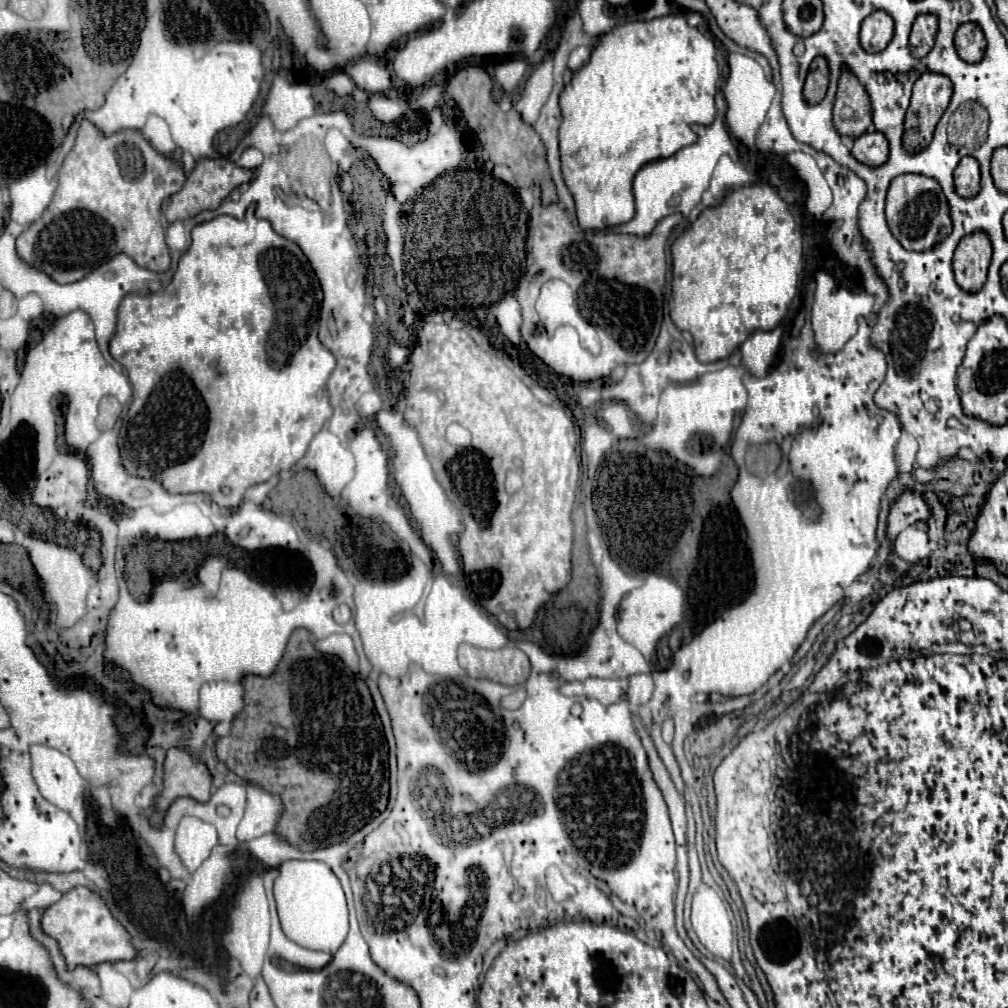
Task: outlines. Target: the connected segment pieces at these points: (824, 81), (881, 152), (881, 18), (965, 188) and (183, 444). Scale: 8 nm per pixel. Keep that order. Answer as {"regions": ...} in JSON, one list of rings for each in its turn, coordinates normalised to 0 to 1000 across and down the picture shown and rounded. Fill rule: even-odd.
{"regions":[[[[812,56],[806,60],[804,69],[802,69],[802,77],[798,83],[798,97],[804,103],[812,103],[821,89],[821,81],[823,81],[823,69],[821,69],[821,62],[817,56]]],[[[859,131],[847,139],[845,155],[859,165],[873,165],[881,159],[881,139],[875,131]]],[[[869,10],[855,22],[853,44],[859,52],[873,52],[883,44],[885,32],[887,32],[885,16],[877,10]]],[[[956,155],[946,169],[948,190],[956,196],[964,196],[972,190],[972,163],[964,155]]],[[[248,206],[244,208],[244,214],[240,218],[232,214],[214,214],[206,220],[192,224],[190,242],[179,254],[177,268],[173,270],[169,282],[145,294],[123,294],[117,306],[117,323],[113,335],[109,337],[109,351],[115,359],[119,359],[125,365],[133,385],[133,397],[119,425],[119,450],[125,466],[141,474],[157,474],[167,488],[204,488],[214,500],[224,504],[236,502],[246,482],[268,476],[280,466],[288,466],[302,452],[312,431],[329,413],[329,401],[325,395],[323,379],[333,363],[333,355],[315,337],[317,304],[319,286],[298,244],[274,232],[268,220],[256,218]]]]}

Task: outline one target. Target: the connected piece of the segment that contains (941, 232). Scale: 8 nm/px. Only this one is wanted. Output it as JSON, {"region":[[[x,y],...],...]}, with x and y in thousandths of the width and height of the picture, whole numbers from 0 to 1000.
{"region":[[[895,173],[885,179],[879,194],[879,216],[887,236],[899,248],[921,248],[944,230],[942,204],[935,185],[927,177],[915,173]]]}

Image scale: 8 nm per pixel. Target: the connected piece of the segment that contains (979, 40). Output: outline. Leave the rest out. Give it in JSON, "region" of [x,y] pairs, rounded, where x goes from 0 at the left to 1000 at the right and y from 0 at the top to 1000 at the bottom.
{"region":[[[968,22],[954,24],[948,30],[946,42],[948,42],[950,56],[958,62],[972,62],[978,52],[978,38],[976,38],[974,28]]]}

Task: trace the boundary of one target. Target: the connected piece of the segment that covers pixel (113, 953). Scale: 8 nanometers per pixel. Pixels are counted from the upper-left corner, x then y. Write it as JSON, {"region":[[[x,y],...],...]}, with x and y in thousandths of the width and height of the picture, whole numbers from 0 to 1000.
{"region":[[[85,879],[71,881],[56,897],[48,899],[42,909],[42,921],[46,927],[58,933],[69,962],[79,956],[93,958],[101,954],[133,952],[139,946],[139,942],[133,940],[127,923],[109,905],[105,893],[97,885],[91,885]]]}

